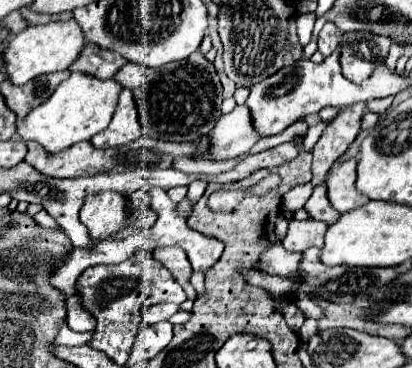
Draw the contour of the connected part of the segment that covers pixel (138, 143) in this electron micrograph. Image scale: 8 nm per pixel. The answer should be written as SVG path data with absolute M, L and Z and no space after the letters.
M140 136L138 140L124 144L124 146L114 146L114 148L94 148L90 142L80 142L70 146L68 150L62 150L60 154L50 154L42 150L40 144L26 142L28 154L26 162L34 166L40 174L50 176L50 178L80 178L80 176L94 176L100 172L126 172L126 170L136 170L140 166L160 166L160 168L170 168L174 158L178 156L196 156L196 146L194 144L174 144L174 142L162 142L154 140L150 136Z

